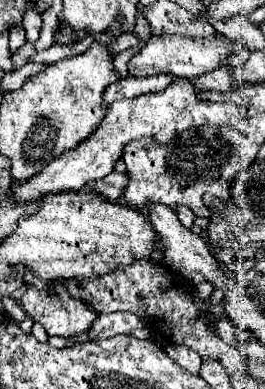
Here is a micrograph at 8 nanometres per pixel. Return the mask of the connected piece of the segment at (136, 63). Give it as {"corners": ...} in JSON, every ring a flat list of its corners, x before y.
{"corners":[[180,35,172,37,152,37,140,53,136,53,128,61,128,75,130,77,140,77,140,75,160,75,160,71,168,71,176,77,200,77,208,71,218,69,220,61,224,61,230,53,234,53,234,41,230,41,224,35,212,37,212,39,186,39]]}

